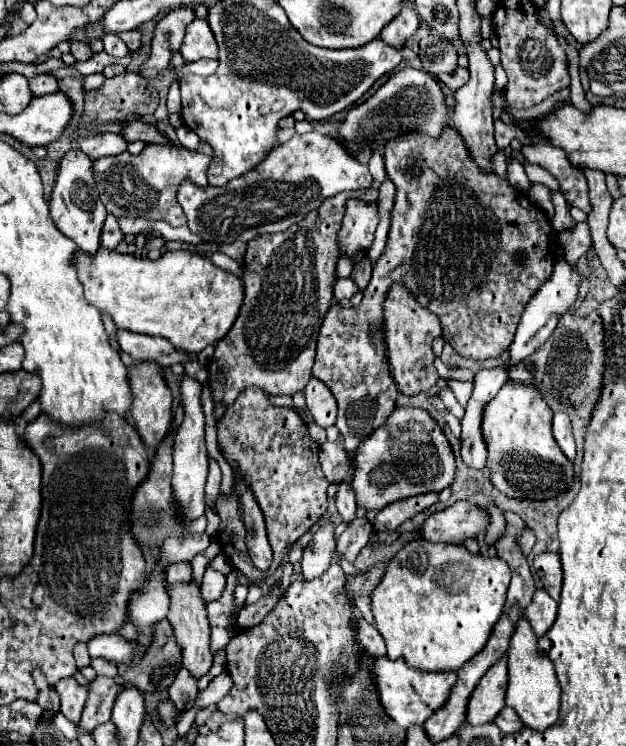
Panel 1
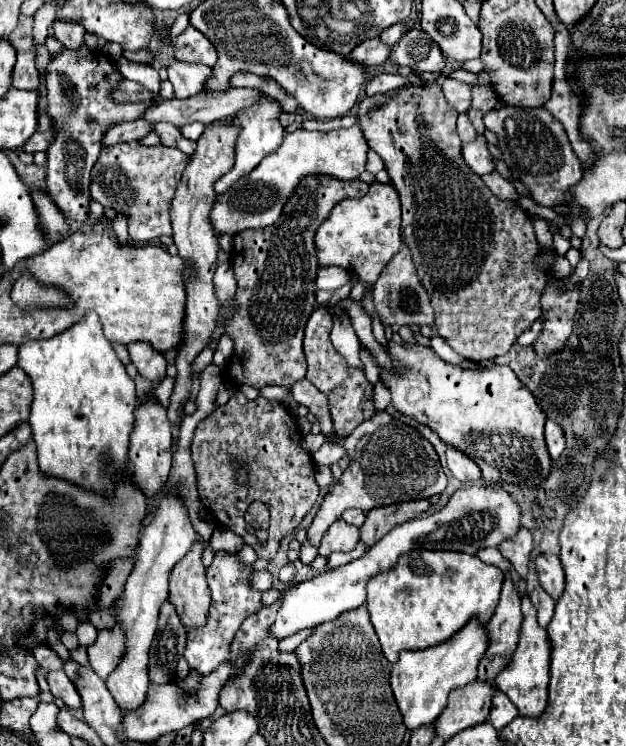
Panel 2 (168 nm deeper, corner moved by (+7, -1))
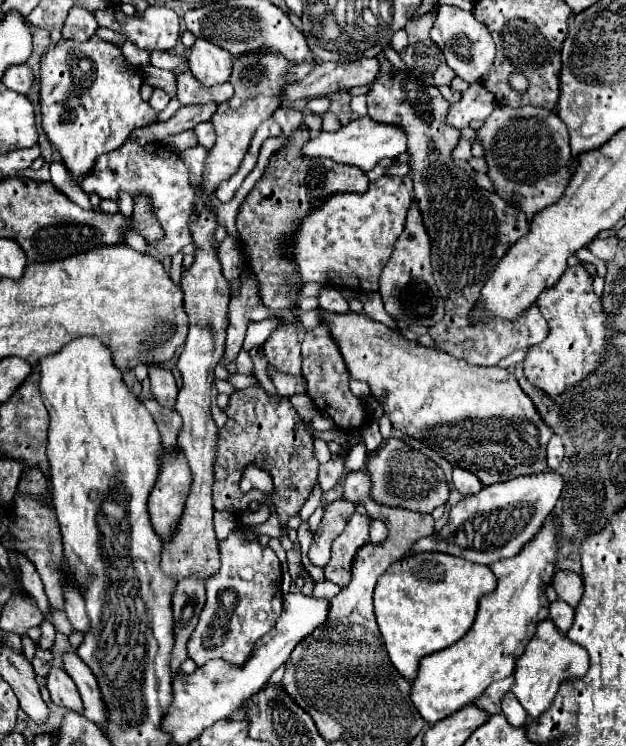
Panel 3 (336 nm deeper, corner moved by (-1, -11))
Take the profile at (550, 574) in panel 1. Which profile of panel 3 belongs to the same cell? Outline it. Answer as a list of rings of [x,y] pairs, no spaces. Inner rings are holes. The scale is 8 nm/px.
[[[556,571],[554,577],[552,577],[552,587],[556,589],[558,593],[558,599],[566,601],[568,605],[576,607],[580,597],[582,597],[582,579],[578,573],[574,571]]]

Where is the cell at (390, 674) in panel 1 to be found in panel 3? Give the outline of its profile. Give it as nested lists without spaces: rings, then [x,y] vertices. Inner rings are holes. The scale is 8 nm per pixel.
[[[552,517],[548,523],[544,523],[540,535],[536,535],[536,539],[532,539],[532,543],[520,551],[520,555],[492,563],[490,569],[498,579],[498,587],[494,593],[480,599],[472,629],[458,643],[426,655],[420,661],[418,675],[412,681],[410,699],[426,723],[434,725],[450,717],[464,705],[476,701],[492,681],[514,673],[516,659],[524,653],[524,647],[534,637],[538,623],[548,617],[550,603],[544,587],[554,575],[554,559],[558,551],[556,527],[558,521]]]

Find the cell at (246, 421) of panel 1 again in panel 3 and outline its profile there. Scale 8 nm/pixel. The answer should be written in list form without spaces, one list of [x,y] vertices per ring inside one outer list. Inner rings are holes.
[[[262,387],[242,389],[230,397],[230,405],[224,409],[228,415],[226,425],[218,431],[216,461],[214,461],[214,485],[212,499],[216,511],[228,511],[240,515],[254,511],[264,503],[278,513],[280,527],[290,517],[298,515],[314,487],[318,485],[318,461],[312,455],[312,435],[298,417],[288,397],[270,397]],[[248,463],[256,463],[272,475],[274,491],[270,499],[266,495],[242,495],[238,481],[240,473]],[[258,503],[258,507],[254,505]]]

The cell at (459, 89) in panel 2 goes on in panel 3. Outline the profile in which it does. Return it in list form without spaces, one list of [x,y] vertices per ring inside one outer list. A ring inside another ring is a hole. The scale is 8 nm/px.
[[[480,81],[472,83],[462,93],[462,99],[450,107],[448,123],[456,129],[464,129],[474,119],[484,121],[492,113],[494,107],[496,107],[496,99],[492,99],[492,95],[486,91],[486,87]]]

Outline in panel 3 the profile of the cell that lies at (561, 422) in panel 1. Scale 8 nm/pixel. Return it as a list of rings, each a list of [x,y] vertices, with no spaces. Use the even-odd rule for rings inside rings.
[[[552,435],[550,443],[548,443],[548,455],[546,455],[548,465],[550,465],[552,471],[556,471],[560,467],[562,457],[564,457],[564,443],[562,443],[560,435]]]

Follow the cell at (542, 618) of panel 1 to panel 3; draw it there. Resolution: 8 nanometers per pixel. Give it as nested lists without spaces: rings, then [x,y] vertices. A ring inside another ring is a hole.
[[[554,601],[550,603],[550,619],[556,623],[560,633],[566,633],[572,627],[572,619],[574,619],[574,609],[564,603],[564,601]]]

